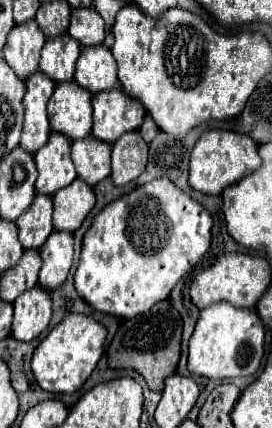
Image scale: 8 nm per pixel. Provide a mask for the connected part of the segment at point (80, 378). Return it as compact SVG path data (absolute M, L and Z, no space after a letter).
M67 315L35 349L31 359L31 371L41 389L51 393L73 393L93 373L97 361L103 355L103 343L107 329L87 315Z

